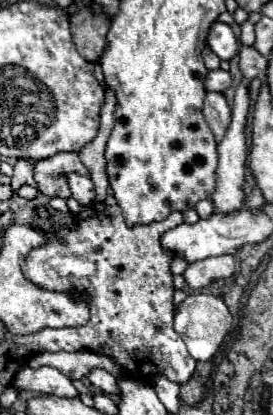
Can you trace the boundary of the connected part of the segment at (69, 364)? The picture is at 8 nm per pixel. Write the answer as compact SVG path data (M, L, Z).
M39 352L31 356L27 364L33 368L53 366L69 378L83 378L91 368L105 368L115 378L127 374L123 372L123 368L119 368L119 364L115 364L115 360L107 360L107 356L99 356L95 352Z

